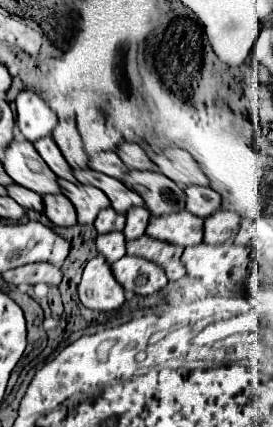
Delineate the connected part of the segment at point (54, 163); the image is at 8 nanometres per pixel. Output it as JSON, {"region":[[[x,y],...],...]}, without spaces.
{"region":[[[51,136],[37,140],[37,142],[35,142],[35,150],[39,152],[39,156],[47,162],[47,166],[49,166],[59,178],[65,178],[65,180],[77,182],[77,180],[73,178],[73,170],[71,170],[71,166],[69,166],[67,160],[63,158],[59,146],[53,142]]]}

